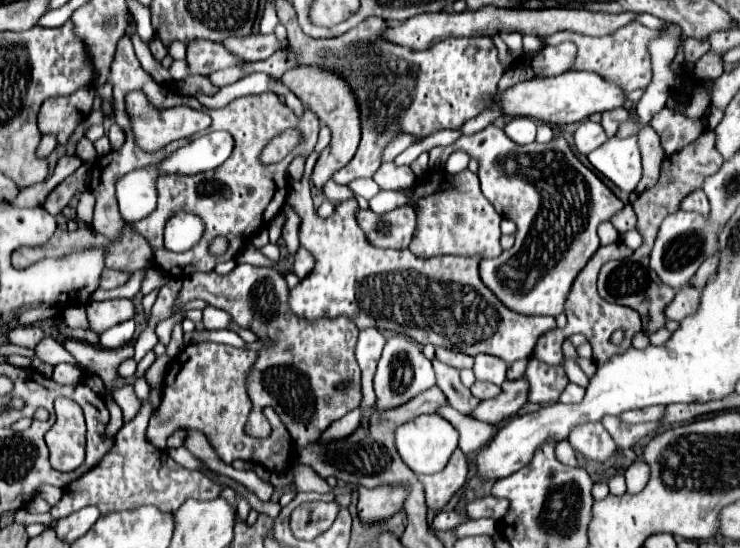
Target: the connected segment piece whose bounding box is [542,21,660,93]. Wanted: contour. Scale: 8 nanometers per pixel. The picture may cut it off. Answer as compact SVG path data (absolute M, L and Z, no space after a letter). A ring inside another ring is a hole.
M634 21L628 27L620 29L616 35L608 35L608 37L588 37L588 35L578 35L572 31L558 31L554 35L542 37L542 41L544 41L544 45L552 45L552 43L558 45L562 41L572 41L578 47L572 69L598 73L598 75L618 83L626 93L630 93L634 89L648 87L652 81L652 59L648 53L648 45L654 37L660 37L660 33Z

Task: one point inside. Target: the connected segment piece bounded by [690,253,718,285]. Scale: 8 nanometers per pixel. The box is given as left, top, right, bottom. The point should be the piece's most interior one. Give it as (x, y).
(708, 269)

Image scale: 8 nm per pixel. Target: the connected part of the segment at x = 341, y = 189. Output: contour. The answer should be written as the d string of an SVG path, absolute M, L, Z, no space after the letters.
M332 179L324 185L324 195L326 195L326 199L330 199L332 203L340 203L340 201L356 199L356 193L352 193L346 185L338 185L338 183L332 181Z

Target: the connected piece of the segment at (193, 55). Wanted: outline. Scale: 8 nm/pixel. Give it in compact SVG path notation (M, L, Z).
M204 39L188 43L186 61L190 65L190 71L196 75L210 75L214 71L228 69L228 67L240 67L246 63L234 53L228 53L228 49L224 49L222 43L212 43Z

